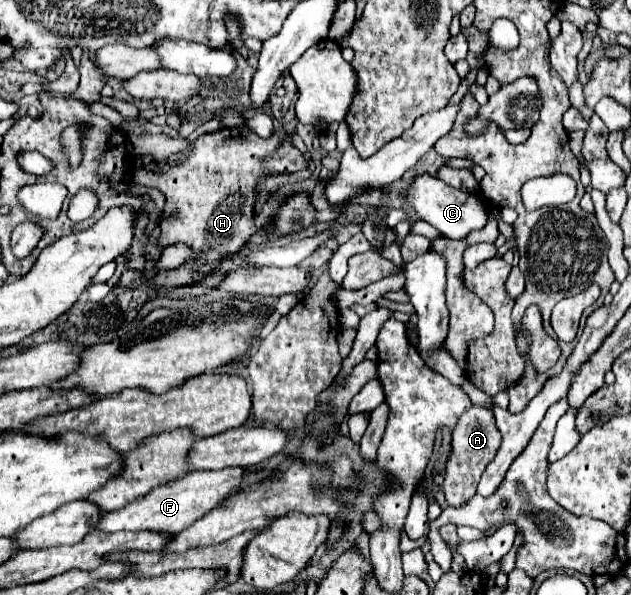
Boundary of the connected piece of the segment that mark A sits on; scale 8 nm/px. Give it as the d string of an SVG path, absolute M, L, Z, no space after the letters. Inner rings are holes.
M470 407L460 417L456 429L452 431L452 455L446 463L446 475L444 475L444 493L448 505L462 507L468 503L468 499L474 497L478 479L482 477L486 463L490 463L490 459L494 459L494 455L498 453L498 443L502 443L502 435L498 435L494 415L488 409Z

